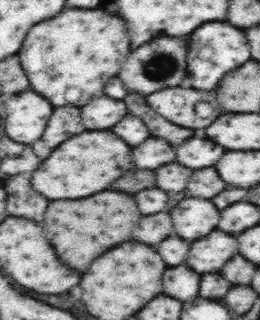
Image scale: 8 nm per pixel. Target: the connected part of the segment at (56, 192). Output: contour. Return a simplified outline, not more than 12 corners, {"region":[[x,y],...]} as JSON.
{"region":[[110,130],[60,144],[32,176],[50,200],[106,190],[132,166]]}

